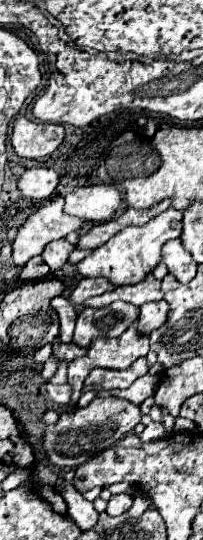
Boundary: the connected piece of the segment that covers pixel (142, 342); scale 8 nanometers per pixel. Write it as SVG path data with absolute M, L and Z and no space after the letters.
M137 320L117 338L95 338L87 348L87 354L69 362L69 384L73 386L73 396L69 404L77 404L83 388L85 376L93 368L129 368L135 358L147 356L149 336L139 334Z

